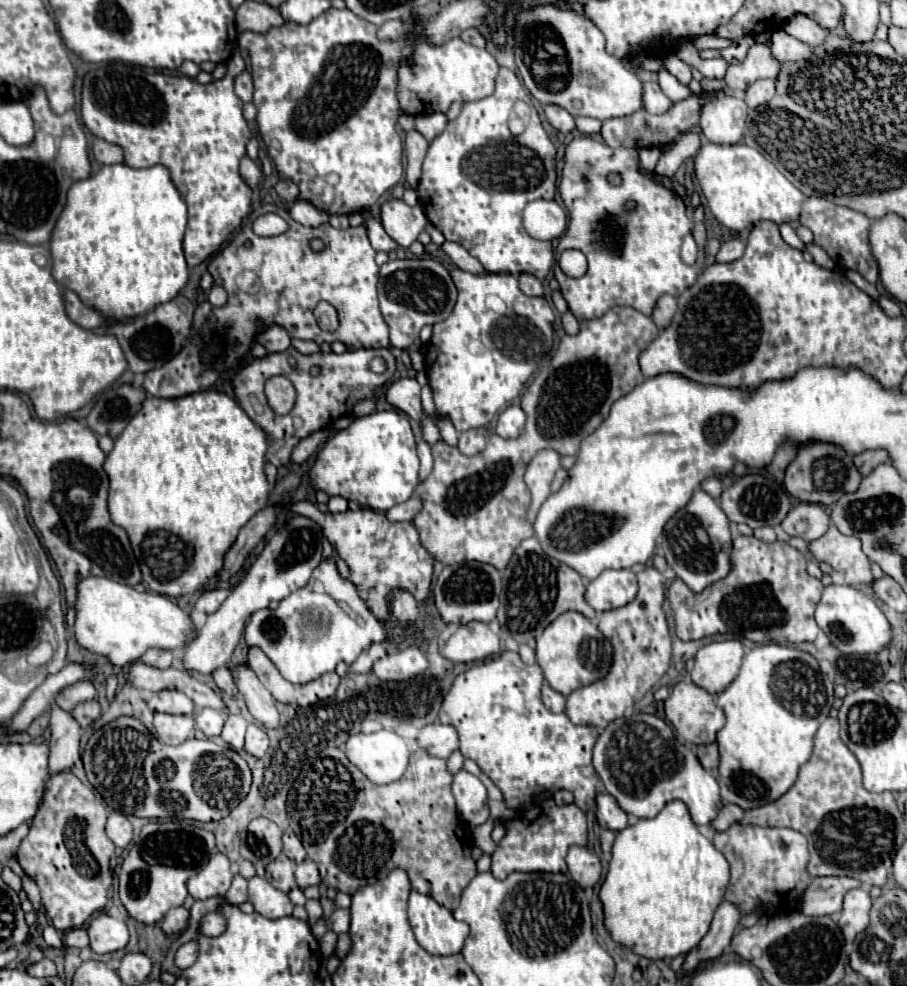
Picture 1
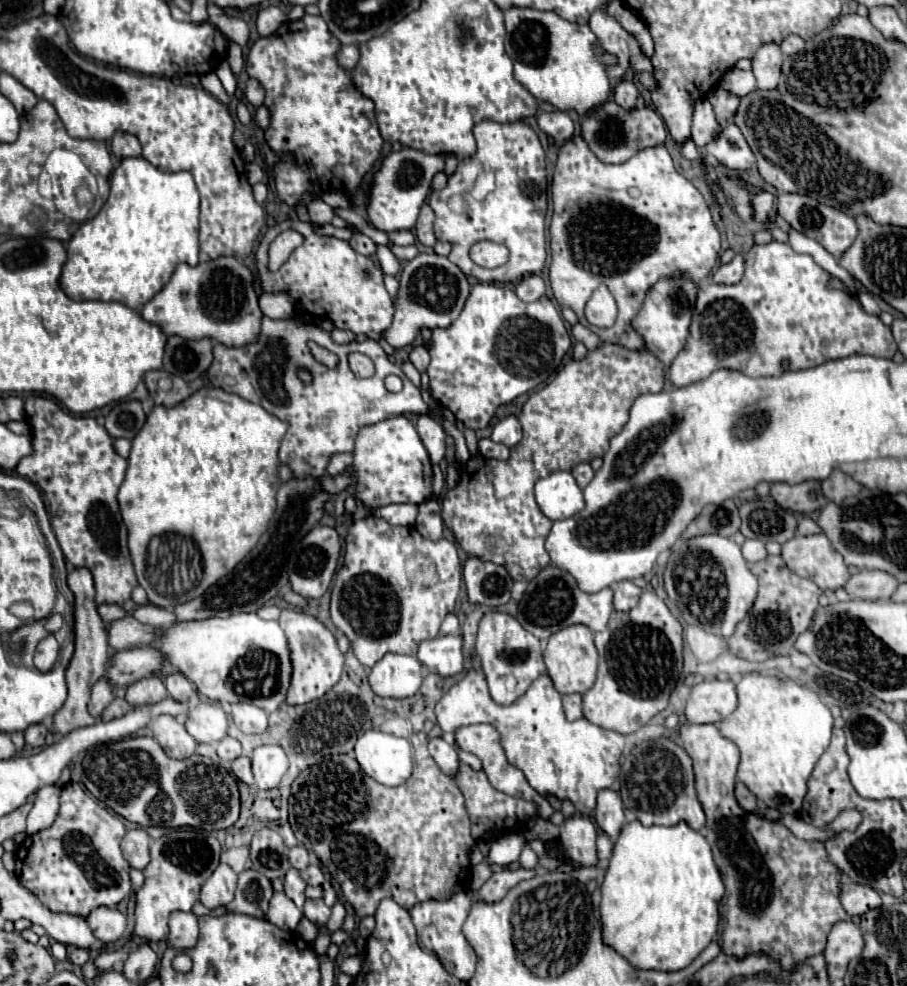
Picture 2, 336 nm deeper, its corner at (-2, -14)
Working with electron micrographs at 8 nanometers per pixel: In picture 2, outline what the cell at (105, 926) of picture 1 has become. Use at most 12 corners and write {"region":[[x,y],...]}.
{"region":[[97,907],[87,917],[103,943],[121,939],[127,919],[113,907]]}

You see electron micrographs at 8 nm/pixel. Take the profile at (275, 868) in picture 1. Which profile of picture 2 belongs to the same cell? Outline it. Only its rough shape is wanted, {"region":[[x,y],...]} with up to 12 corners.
{"region":[[289,869],[285,895],[303,909],[307,883],[297,869]]}

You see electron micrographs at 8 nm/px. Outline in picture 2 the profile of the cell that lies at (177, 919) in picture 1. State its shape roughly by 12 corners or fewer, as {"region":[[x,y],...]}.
{"region":[[169,915],[169,946],[189,949],[197,943],[197,915]]}

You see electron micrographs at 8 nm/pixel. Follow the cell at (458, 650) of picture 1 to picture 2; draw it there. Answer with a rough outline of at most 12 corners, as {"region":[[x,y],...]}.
{"region":[[439,635],[419,645],[417,659],[451,677],[463,671],[459,635]]}

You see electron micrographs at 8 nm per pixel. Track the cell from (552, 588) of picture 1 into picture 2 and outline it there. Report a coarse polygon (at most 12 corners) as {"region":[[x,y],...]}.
{"region":[[567,571],[529,581],[517,619],[545,641],[583,623],[603,631],[613,591],[585,593]]}

